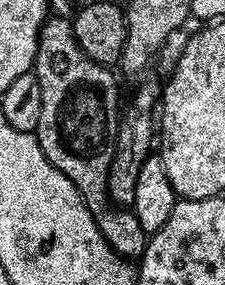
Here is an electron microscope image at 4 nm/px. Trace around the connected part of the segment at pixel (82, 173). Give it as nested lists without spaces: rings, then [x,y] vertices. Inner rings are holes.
[[[47,16],[38,36],[38,50],[34,56],[32,70],[40,83],[40,123],[36,136],[44,155],[55,165],[80,191],[88,211],[94,216],[94,222],[100,227],[104,239],[124,259],[141,258],[146,249],[148,235],[140,227],[133,208],[119,207],[111,202],[108,195],[108,171],[112,167],[114,144],[118,138],[120,109],[118,113],[118,81],[107,66],[96,63],[76,43],[74,26],[62,17]]]

